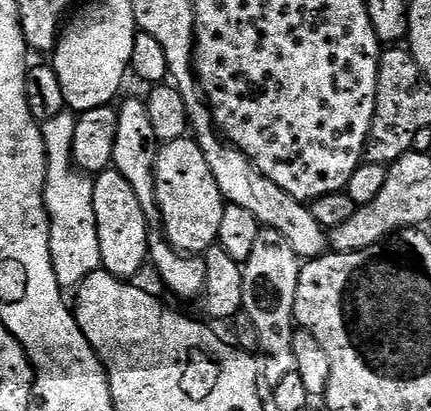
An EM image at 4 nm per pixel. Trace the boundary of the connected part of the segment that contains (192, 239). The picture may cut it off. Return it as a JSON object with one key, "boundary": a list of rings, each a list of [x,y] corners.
{"boundary":[[[195,138],[170,141],[157,150],[156,196],[160,206],[160,223],[172,246],[179,251],[204,253],[217,242],[226,204]]]}

